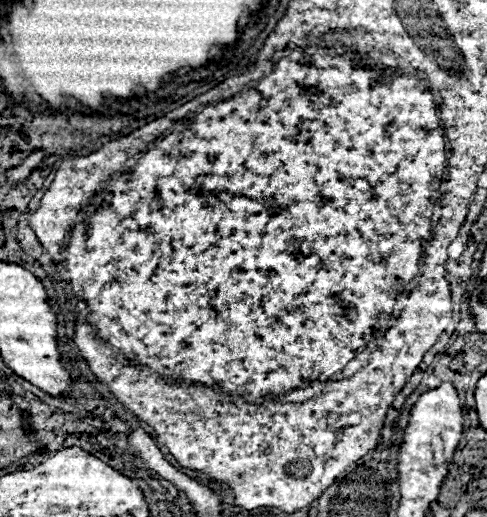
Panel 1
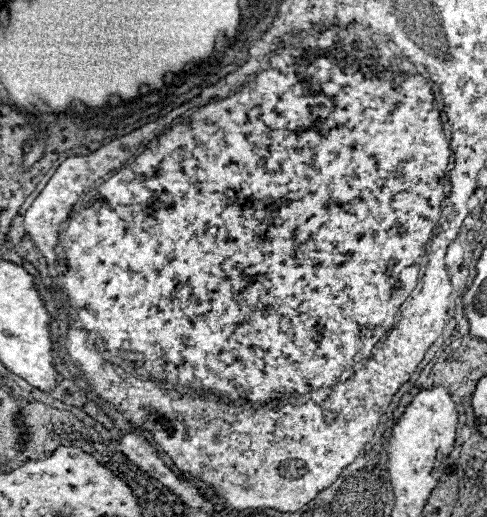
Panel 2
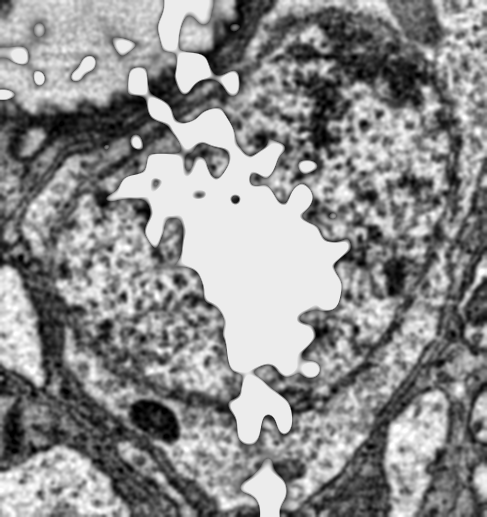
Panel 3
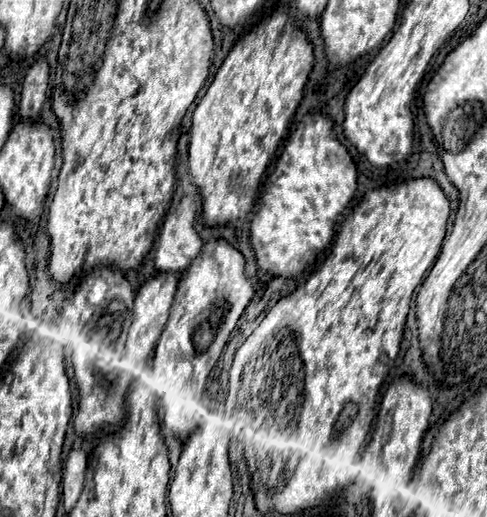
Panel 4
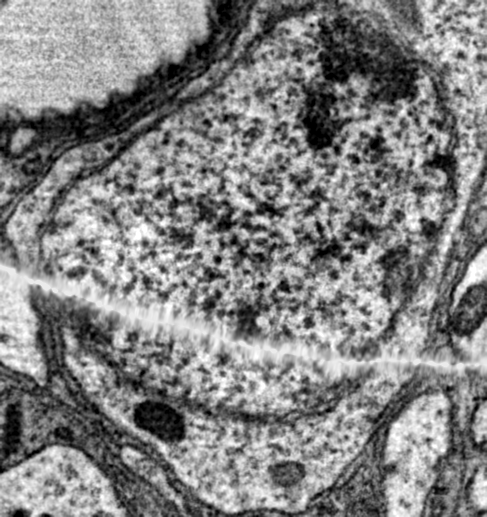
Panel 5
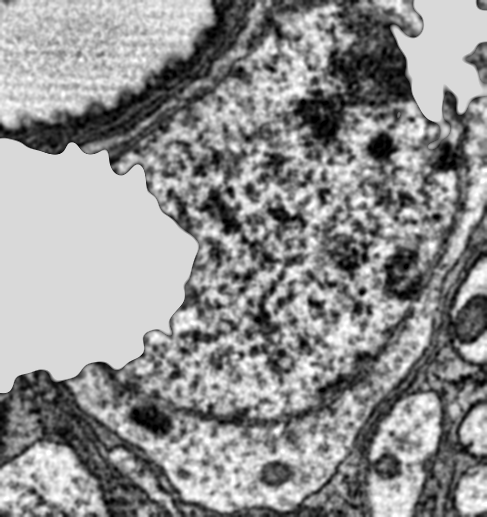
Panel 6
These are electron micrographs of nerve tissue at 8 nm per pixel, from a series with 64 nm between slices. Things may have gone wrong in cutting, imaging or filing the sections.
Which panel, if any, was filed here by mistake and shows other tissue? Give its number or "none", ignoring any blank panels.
4

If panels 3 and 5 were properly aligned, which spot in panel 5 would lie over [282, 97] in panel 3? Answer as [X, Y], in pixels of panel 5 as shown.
[275, 96]

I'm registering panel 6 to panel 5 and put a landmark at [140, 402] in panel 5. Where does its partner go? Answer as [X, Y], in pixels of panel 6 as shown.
[133, 401]

